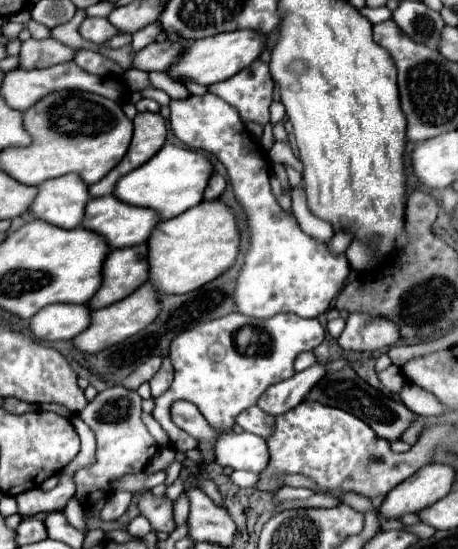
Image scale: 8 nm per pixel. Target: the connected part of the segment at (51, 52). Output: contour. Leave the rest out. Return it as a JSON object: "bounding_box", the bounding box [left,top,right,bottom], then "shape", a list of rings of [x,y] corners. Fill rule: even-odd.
{"bounding_box":[17,38,75,70],"shape":[[[31,38],[21,44],[17,68],[23,68],[23,70],[49,68],[55,64],[73,60],[73,54],[75,54],[73,48],[61,44],[53,38],[47,38],[47,40],[33,40]]]}

